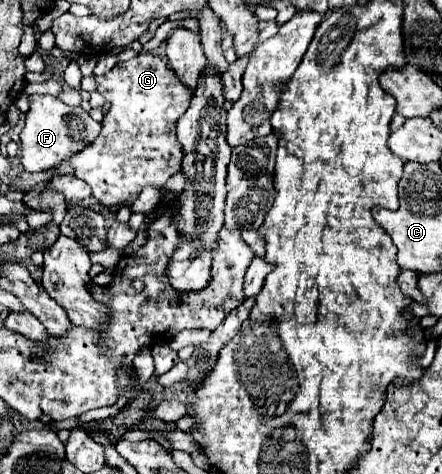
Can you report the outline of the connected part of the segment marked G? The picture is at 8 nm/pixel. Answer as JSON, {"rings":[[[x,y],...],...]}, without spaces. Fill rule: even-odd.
{"rings":[[[142,52],[128,62],[118,62],[108,74],[96,76],[96,84],[96,90],[110,104],[110,110],[102,120],[98,140],[86,146],[86,150],[72,154],[64,164],[70,164],[74,168],[74,176],[82,178],[92,188],[92,196],[106,208],[120,208],[124,204],[132,204],[146,184],[154,184],[162,192],[166,180],[182,168],[182,146],[178,146],[174,126],[178,118],[186,112],[194,90],[190,90],[174,74],[174,70],[166,66],[166,62],[160,56]]]}

